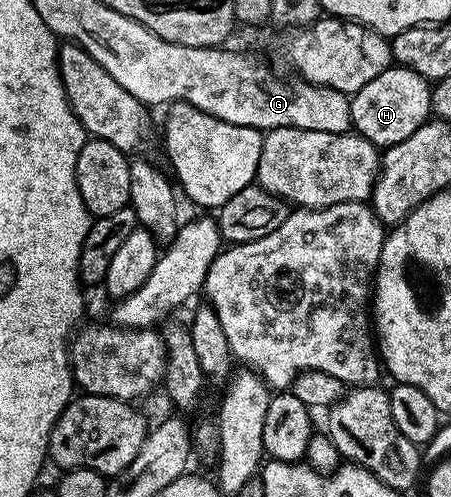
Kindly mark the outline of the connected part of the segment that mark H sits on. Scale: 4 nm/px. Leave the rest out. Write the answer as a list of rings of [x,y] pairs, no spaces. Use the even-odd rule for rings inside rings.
[[[396,64],[379,72],[371,84],[363,84],[357,94],[349,100],[352,129],[378,148],[388,148],[407,140],[422,126],[430,121],[433,109],[433,91],[430,79],[419,76],[419,72],[408,70]]]

